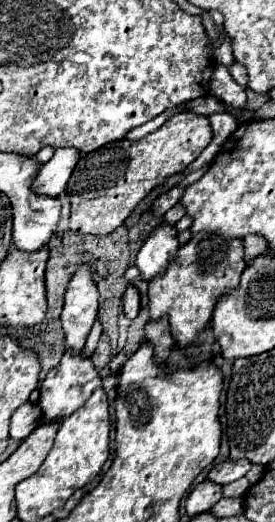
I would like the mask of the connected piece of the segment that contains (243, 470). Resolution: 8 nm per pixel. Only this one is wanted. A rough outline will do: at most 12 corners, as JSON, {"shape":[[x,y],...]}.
{"shape":[[225,461],[209,471],[207,479],[227,485],[245,477],[249,461]]}

